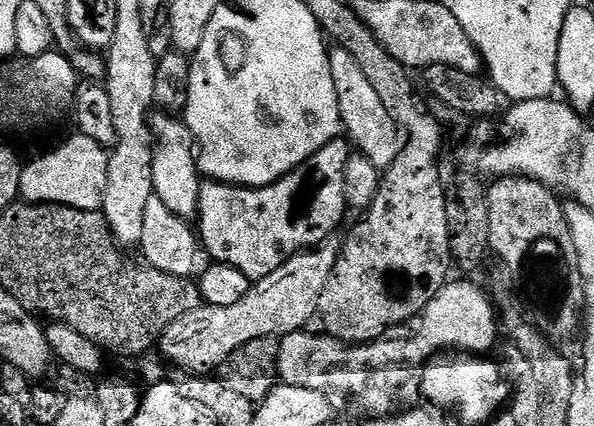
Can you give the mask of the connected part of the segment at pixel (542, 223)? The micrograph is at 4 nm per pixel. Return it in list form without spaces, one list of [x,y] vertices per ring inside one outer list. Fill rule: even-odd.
[[[497,177],[488,184],[487,190],[487,213],[489,214],[489,250],[495,256],[498,255],[500,262],[503,264],[510,276],[519,273],[521,256],[525,253],[526,247],[533,239],[553,238],[555,244],[561,247],[563,255],[566,256],[567,265],[570,269],[577,266],[577,254],[575,253],[575,241],[571,241],[571,233],[567,225],[565,208],[562,200],[545,184],[540,183],[538,179],[528,177]]]

